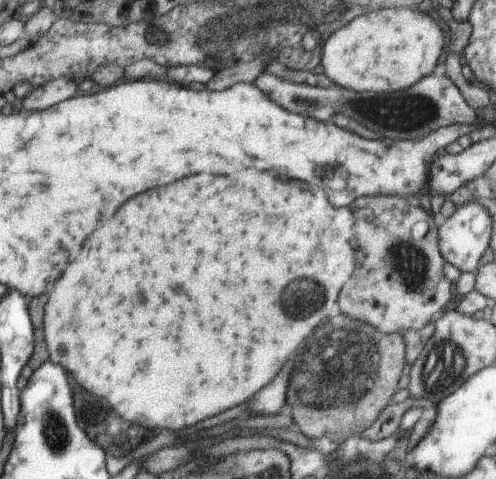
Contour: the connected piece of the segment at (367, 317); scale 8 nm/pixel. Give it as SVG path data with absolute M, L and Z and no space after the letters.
M398 194L363 196L348 207L355 216L351 246L356 252L357 267L338 294L339 312L362 323L371 324L383 335L419 331L445 310L455 292L454 286L442 271L445 260L440 254L439 228L436 227L433 217L426 213L420 204L416 204L416 198Z

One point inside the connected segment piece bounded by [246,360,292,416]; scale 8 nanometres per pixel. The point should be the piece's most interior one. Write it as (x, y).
(271, 400)

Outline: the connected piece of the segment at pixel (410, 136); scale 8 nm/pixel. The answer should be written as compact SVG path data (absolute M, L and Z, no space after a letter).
M264 71L254 82L261 91L294 114L308 114L310 118L328 122L338 114L353 118L367 129L390 141L416 141L436 129L453 124L477 123L475 109L466 104L458 87L440 71L421 78L410 88L395 93L357 93L340 85L311 86L285 80Z

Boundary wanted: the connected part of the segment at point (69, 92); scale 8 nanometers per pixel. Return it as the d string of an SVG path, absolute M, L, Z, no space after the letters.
M58 77L45 82L39 87L32 88L30 93L24 98L24 108L26 110L44 110L60 100L68 100L76 94L76 84L68 77Z

